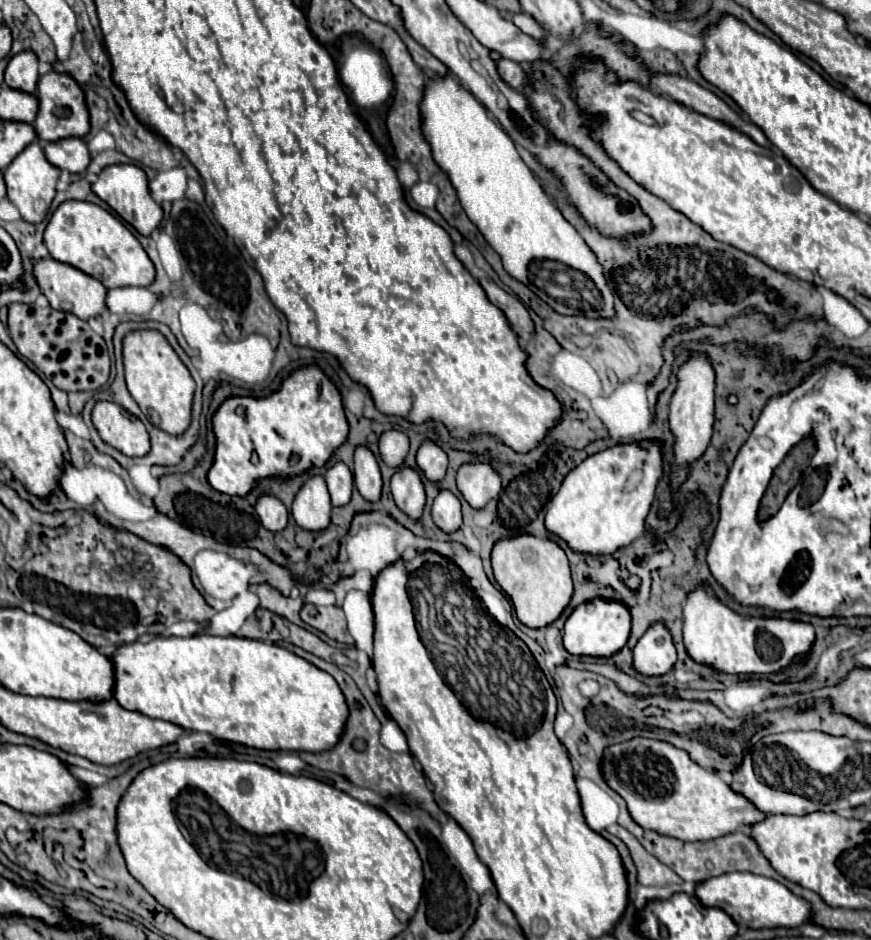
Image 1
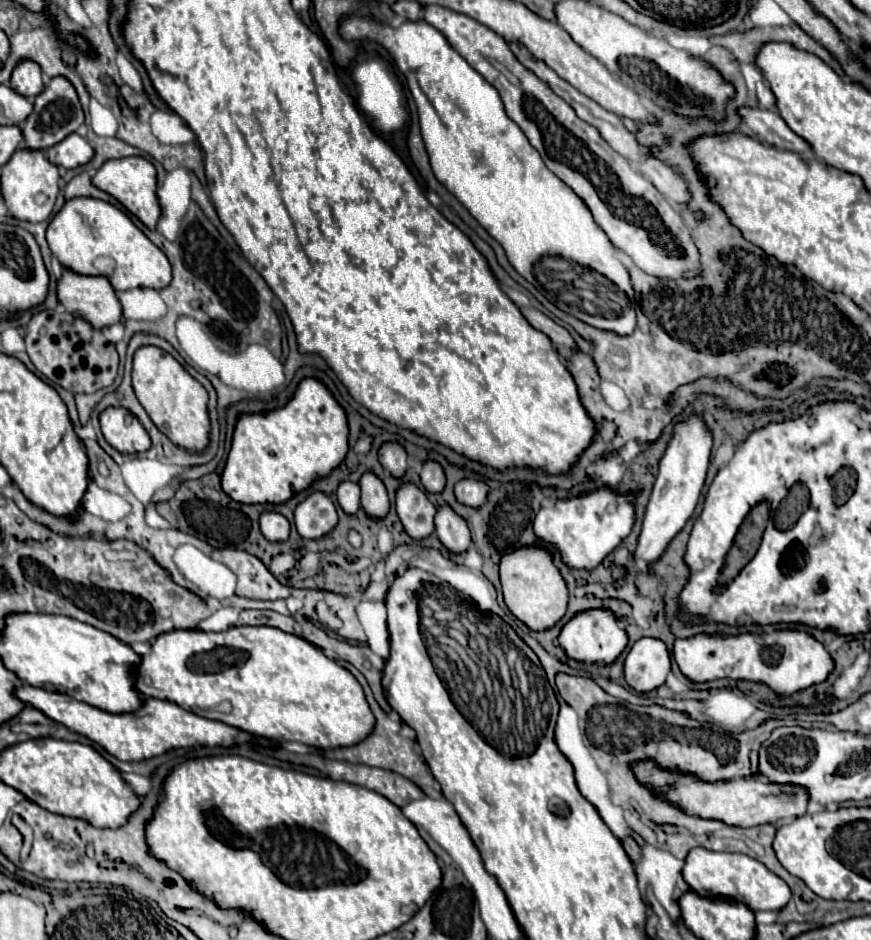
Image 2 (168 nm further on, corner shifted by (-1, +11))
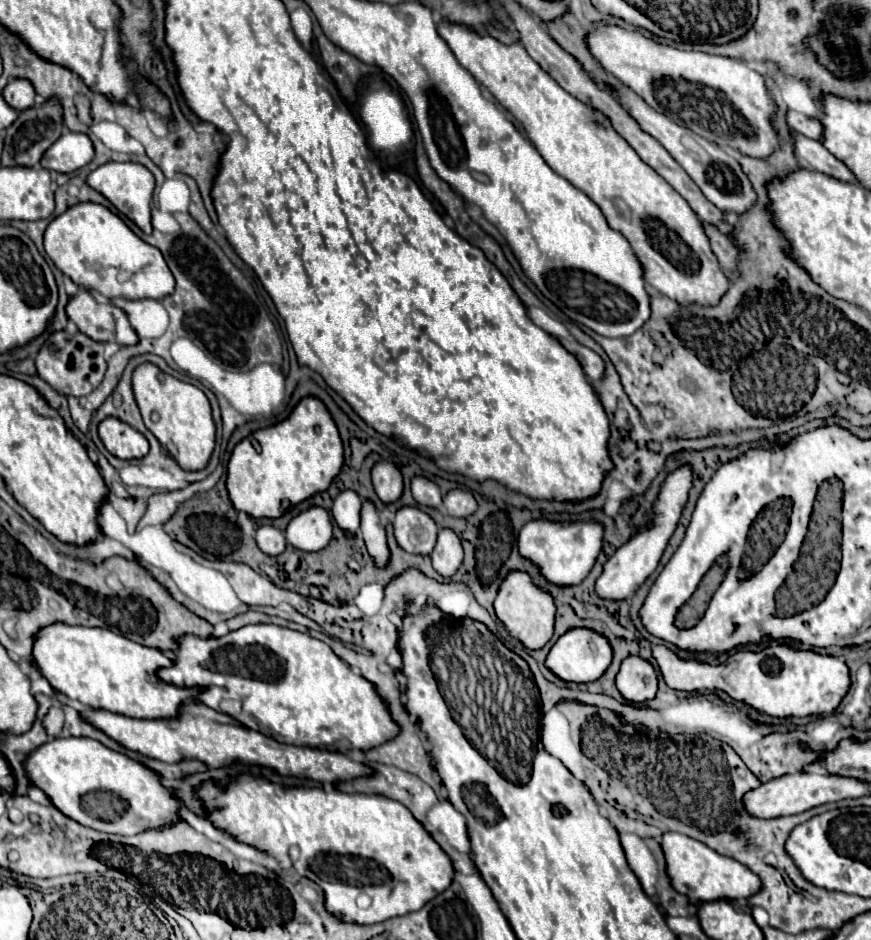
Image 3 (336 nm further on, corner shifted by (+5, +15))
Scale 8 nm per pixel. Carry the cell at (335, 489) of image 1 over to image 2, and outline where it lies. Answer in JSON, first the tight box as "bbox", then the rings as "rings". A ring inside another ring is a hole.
{"bbox":[336,480,360,514],"rings":[[[344,480],[336,490],[336,498],[346,514],[354,514],[360,508],[360,486]]]}

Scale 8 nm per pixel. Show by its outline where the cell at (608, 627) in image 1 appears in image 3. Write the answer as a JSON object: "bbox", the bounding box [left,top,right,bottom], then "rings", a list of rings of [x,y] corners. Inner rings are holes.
{"bbox":[546,628,612,684],"rings":[[[588,628],[568,630],[564,636],[558,638],[558,642],[552,646],[546,658],[546,666],[548,670],[554,672],[554,676],[558,676],[564,682],[576,682],[576,684],[588,684],[598,680],[606,672],[610,662],[612,662],[612,648],[608,640]]]}

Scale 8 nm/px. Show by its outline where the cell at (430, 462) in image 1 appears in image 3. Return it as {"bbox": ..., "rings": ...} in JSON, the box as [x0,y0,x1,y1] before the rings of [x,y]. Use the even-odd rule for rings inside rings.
{"bbox":[412,476,442,510],"rings":[[[416,476],[412,480],[412,496],[420,506],[428,506],[428,508],[436,508],[436,510],[442,508],[440,488],[422,476]]]}

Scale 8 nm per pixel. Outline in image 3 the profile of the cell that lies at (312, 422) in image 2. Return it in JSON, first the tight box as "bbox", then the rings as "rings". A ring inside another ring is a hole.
{"bbox":[226,398,344,518],"rings":[[[304,398],[294,408],[288,420],[250,434],[234,448],[228,462],[226,486],[228,486],[230,500],[236,510],[242,510],[252,518],[280,518],[284,514],[282,512],[284,500],[288,500],[290,506],[296,506],[304,502],[306,498],[328,490],[328,486],[340,472],[342,464],[344,464],[344,448],[342,448],[342,440],[340,440],[340,434],[332,416],[328,414],[326,406],[320,400]]]}

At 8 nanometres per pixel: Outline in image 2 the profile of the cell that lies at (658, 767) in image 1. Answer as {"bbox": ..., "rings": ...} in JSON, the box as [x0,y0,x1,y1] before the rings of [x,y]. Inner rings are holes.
{"bbox":[630,758,808,828],"rings":[[[652,758],[634,762],[630,768],[634,772],[634,778],[642,786],[646,786],[652,794],[670,800],[670,804],[682,808],[682,812],[686,812],[688,816],[698,816],[702,820],[722,820],[724,824],[730,826],[750,828],[806,814],[808,794],[800,786],[780,786],[780,784],[770,784],[766,780],[748,780],[748,778],[718,780],[718,784],[710,784],[694,774],[682,774],[662,768]]]}

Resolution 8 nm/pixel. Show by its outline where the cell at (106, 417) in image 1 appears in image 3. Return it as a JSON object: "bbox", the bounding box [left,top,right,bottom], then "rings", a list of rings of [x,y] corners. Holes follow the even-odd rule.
{"bbox":[98,418,148,460],"rings":[[[108,418],[100,422],[98,434],[106,450],[120,460],[144,458],[148,454],[148,440],[140,432],[136,432],[132,426],[116,418]]]}

